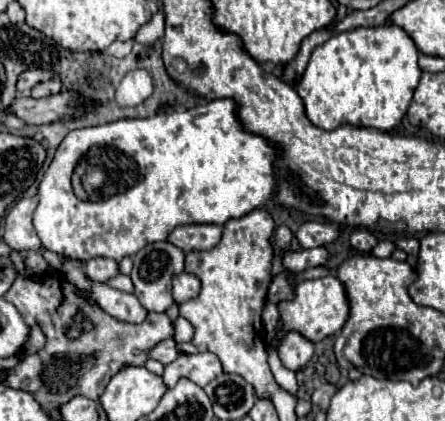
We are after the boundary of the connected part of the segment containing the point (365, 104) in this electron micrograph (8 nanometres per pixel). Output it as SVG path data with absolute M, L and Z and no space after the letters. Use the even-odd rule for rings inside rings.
M366 26L342 32L320 44L312 52L296 92L304 100L310 122L318 128L334 130L348 122L390 132L404 118L420 74L418 48L400 26Z

